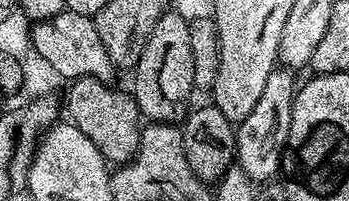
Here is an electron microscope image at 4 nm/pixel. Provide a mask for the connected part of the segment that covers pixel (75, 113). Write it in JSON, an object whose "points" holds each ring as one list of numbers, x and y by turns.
{"points":[[78,77,72,82,63,109,69,112,68,120,105,156,110,166,120,167,132,161,137,153,143,128,143,118,132,92,116,89,116,84,94,77]]}

